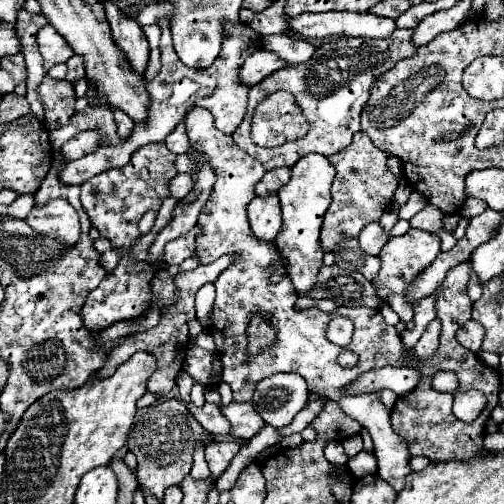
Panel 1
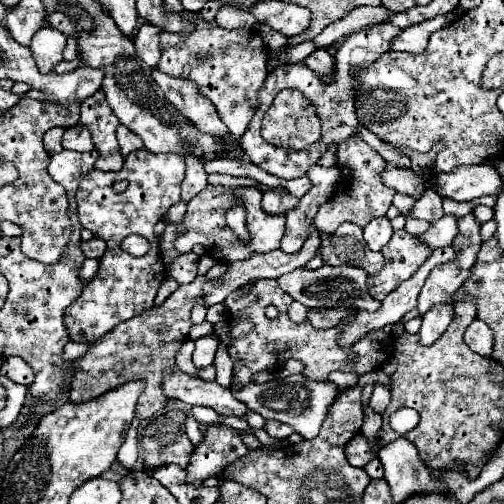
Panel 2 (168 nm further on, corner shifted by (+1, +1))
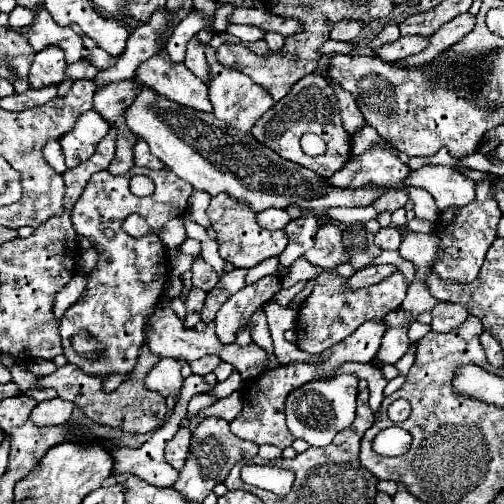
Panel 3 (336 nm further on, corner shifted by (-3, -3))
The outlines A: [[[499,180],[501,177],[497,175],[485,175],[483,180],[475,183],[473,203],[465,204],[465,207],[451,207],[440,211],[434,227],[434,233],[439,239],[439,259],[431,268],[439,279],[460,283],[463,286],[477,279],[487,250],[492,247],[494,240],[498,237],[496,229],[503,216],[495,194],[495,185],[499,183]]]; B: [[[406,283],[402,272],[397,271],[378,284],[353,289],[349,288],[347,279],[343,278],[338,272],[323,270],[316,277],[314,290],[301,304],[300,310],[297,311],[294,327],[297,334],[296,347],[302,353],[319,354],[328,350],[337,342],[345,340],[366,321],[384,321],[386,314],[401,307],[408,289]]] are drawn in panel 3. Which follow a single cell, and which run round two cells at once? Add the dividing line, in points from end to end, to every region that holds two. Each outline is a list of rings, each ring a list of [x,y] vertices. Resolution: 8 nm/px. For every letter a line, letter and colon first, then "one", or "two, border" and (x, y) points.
A: one
B: one

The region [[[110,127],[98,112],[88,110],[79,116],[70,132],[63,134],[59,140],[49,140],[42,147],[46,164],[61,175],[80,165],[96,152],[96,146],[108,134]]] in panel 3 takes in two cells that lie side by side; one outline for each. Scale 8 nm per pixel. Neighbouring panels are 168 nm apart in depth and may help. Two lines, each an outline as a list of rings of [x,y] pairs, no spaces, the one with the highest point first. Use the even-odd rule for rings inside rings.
[[[94,109],[79,116],[74,128],[59,139],[67,168],[74,168],[92,157],[110,127],[107,120],[102,119]]]
[[[49,140],[48,143],[42,147],[42,154],[46,164],[48,164],[54,172],[57,172],[57,174],[62,175],[66,170],[69,170],[66,166],[64,151],[62,151],[59,140]]]

